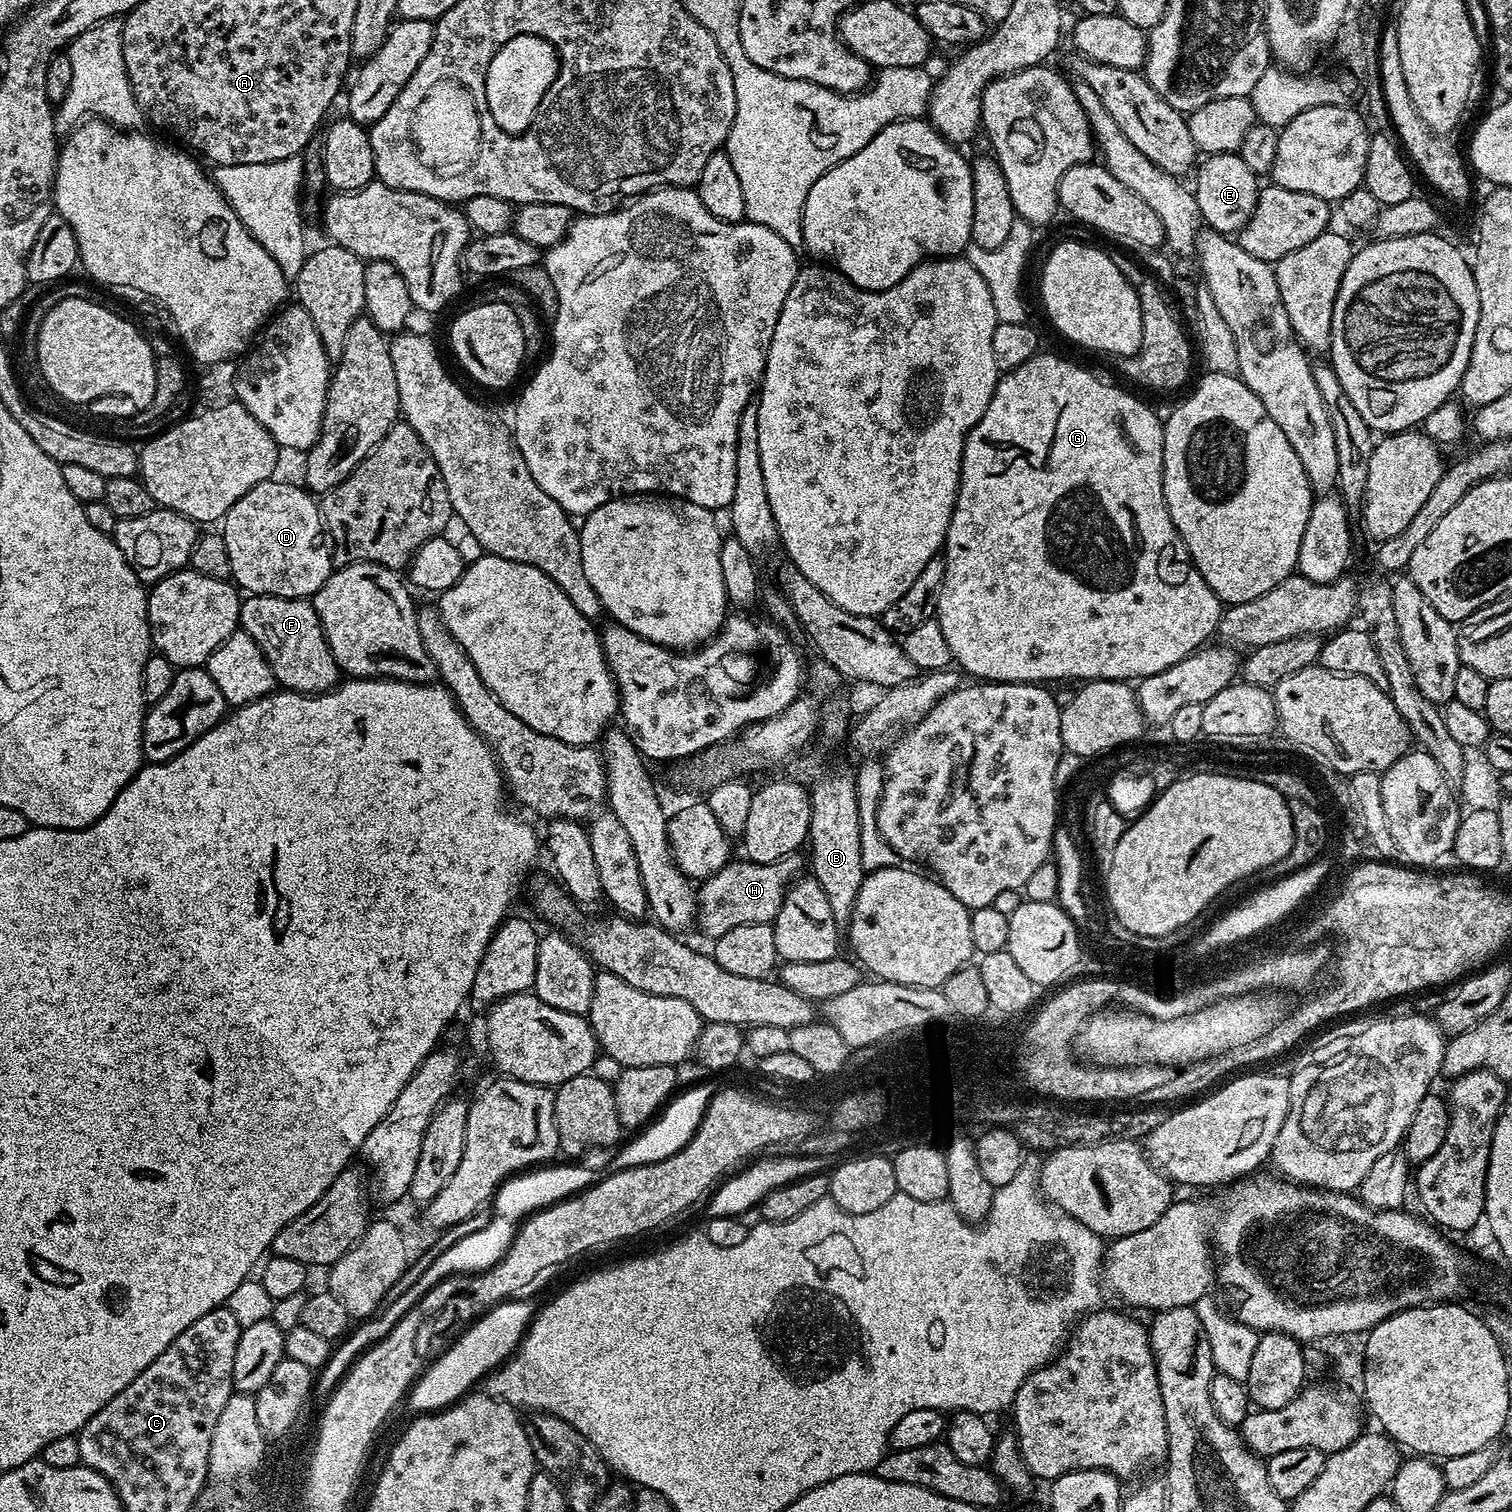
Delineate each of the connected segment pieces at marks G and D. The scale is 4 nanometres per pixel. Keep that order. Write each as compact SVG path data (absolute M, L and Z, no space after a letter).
M1040 350L1035 356L1030 357L1026 362L1012 371L1005 371L996 384L994 394L990 398L990 406L986 406L986 414L982 414L979 422L968 432L968 437L964 439L964 449L962 450L962 462L960 463L960 485L958 494L954 502L954 510L950 518L950 526L946 530L946 538L942 549L944 562L944 577L942 586L938 594L936 603L936 615L934 617L942 626L942 635L946 638L947 645L950 646L950 654L953 661L965 673L969 672L969 677L980 682L995 682L997 684L1040 684L1048 682L1044 680L1076 680L1075 682L1087 682L1090 680L1122 680L1125 682L1139 682L1146 676L1153 676L1170 666L1174 666L1182 658L1186 658L1197 648L1207 645L1213 639L1214 633L1219 629L1222 615L1222 601L1216 597L1214 590L1206 586L1202 574L1193 566L1190 554L1170 518L1170 510L1164 505L1164 463L1162 454L1164 453L1164 426L1161 417L1156 417L1156 412L1148 404L1143 404L1136 396L1131 396L1128 392L1123 392L1120 388L1115 388L1112 384L1103 384L1092 372L1087 372L1084 368L1079 368L1076 364L1071 364L1068 360L1063 360L1060 356L1055 356L1052 352Z
M272 480L259 483L230 508L222 521L220 533L226 542L229 575L235 585L249 595L309 599L334 570L334 556L319 505L301 485Z

